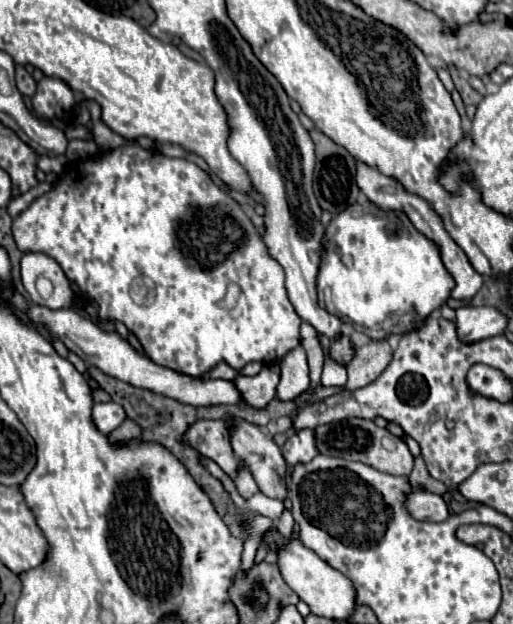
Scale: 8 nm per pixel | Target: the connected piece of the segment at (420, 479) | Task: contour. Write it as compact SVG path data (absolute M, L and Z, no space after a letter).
M420 456L416 458L414 470L412 470L412 474L408 476L408 480L410 480L412 488L426 488L428 492L434 492L434 494L444 494L444 492L448 492L448 486L444 486L442 482L434 480L434 478L428 474L426 464L424 464L424 460L422 460Z

